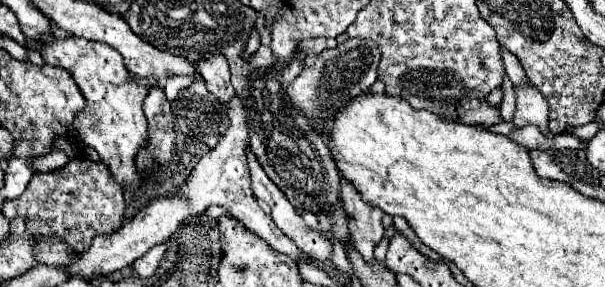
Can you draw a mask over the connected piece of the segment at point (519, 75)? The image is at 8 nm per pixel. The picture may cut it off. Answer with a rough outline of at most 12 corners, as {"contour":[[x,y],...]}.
{"contour":[[502,49],[506,75],[514,87],[530,83],[522,65],[510,51]]}

